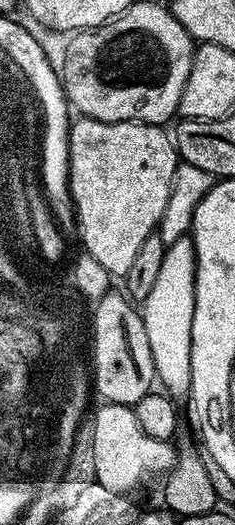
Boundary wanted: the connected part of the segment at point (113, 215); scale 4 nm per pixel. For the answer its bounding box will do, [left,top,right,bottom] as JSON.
[68,116,178,276]

